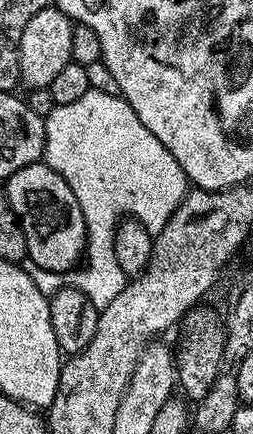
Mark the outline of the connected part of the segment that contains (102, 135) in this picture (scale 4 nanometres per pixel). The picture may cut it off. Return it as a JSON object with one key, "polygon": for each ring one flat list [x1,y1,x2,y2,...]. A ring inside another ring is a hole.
{"polygon":[[90,89,79,100,56,106,54,112,50,112,50,116,44,119,43,161,54,172,58,172,58,176,62,176,66,184,70,184,70,192,74,192,74,200,78,200,78,208,82,208,88,237,82,265,69,273,73,274,66,278,66,282,67,285,81,290,90,304,97,308,110,304,110,300,114,300,114,296,118,296,122,289,118,253,118,227,122,219,127,216,143,224,149,234,159,235,190,189,184,169,178,164,178,160,174,160,174,156,170,156,162,140,158,140,158,136,154,136,154,132,150,132,150,128,146,128,142,120,138,120,134,108,130,108,127,100,120,97,119,93,109,90]]}

